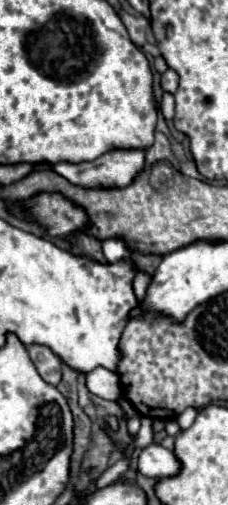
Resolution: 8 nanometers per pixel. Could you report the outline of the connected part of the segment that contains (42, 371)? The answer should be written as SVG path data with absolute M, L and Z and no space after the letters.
M32 344L32 346L26 346L38 374L52 386L56 386L62 378L62 360L48 348L48 346L38 346L38 344Z

